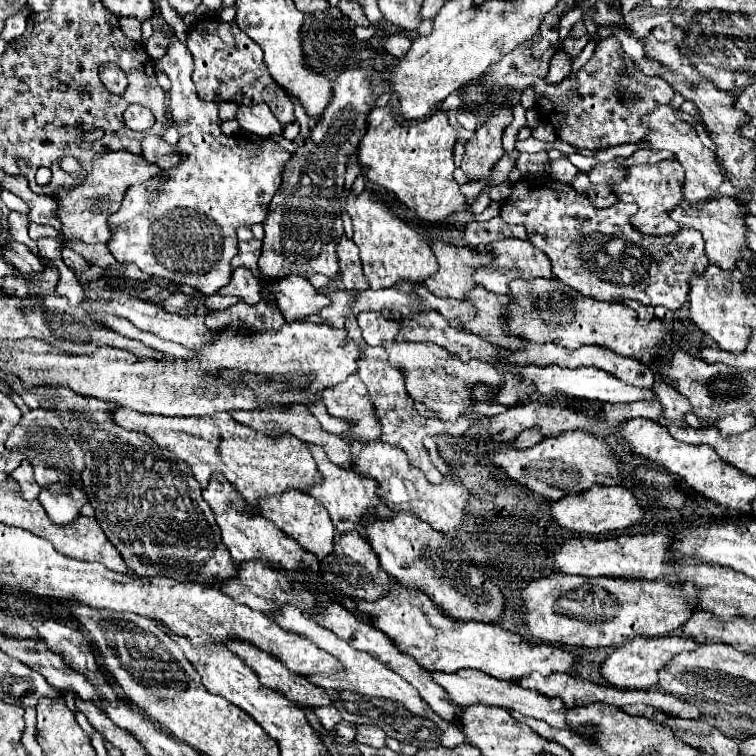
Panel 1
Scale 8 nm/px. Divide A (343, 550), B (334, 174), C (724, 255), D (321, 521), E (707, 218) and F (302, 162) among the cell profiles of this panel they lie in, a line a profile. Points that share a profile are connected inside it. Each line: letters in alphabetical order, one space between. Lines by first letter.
A
B F
C E
D

